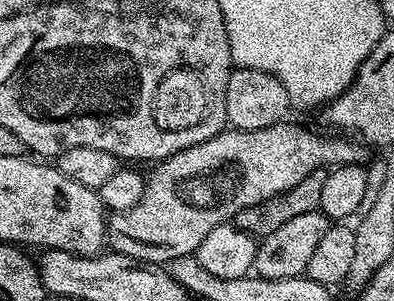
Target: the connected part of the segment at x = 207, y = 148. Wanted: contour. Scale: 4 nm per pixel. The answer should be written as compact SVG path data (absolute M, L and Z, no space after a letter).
M290 123L264 126L264 130L223 130L196 146L180 150L168 159L155 163L154 173L146 176L144 198L140 198L140 202L132 210L115 212L109 217L109 247L144 264L166 266L172 258L197 253L200 242L208 238L210 231L216 230L216 226L233 221L240 210L248 210L248 206L256 206L276 194L292 190L292 186L296 186L296 182L304 182L308 174L349 164L367 163L371 149L361 140L345 134L321 136L310 128Z

